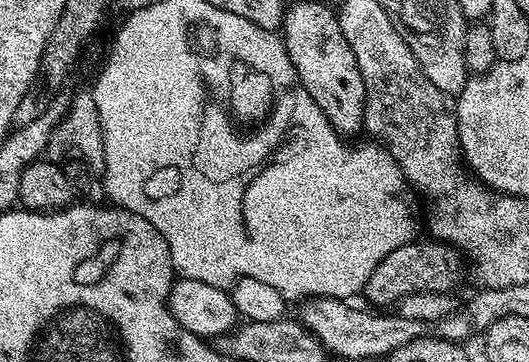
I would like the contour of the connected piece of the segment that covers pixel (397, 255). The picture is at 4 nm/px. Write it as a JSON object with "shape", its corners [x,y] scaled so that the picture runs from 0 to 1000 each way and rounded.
{"shape":[[[784,660],[775,671],[766,671],[754,688],[741,691],[726,710],[726,721],[718,721],[711,743],[703,749],[696,776],[690,782],[684,809],[703,837],[701,845],[726,854],[730,843],[747,845],[756,829],[779,809],[832,809],[834,804],[851,809],[860,798],[858,790],[873,771],[873,727],[877,738],[877,715],[868,696],[856,682],[849,682],[845,671],[830,671],[826,666],[803,666]]]}

